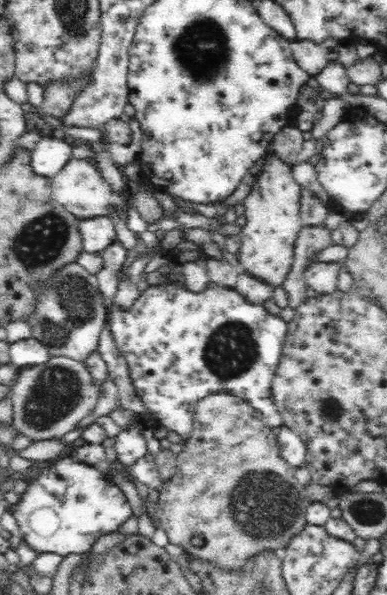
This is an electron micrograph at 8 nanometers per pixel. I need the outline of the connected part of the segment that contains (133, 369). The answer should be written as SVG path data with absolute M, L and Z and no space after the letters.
M213 282L206 283L204 291L200 291L200 293L193 293L183 284L162 284L159 286L149 286L146 291L142 291L130 311L122 311L119 307L114 305L112 313L107 317L108 320L110 320L110 330L112 330L112 334L114 334L118 342L118 348L120 348L120 351L124 354L124 358L126 358L129 367L129 376L132 384L134 384L134 388L136 388L136 394L142 398L144 406L148 408L147 417L155 420L156 423L164 424L168 430L174 431L180 435L182 440L188 439L192 434L194 413L198 400L210 394L220 392L246 400L251 407L254 408L258 419L264 425L276 429L283 424L282 416L280 412L278 412L271 394L271 381L274 379L275 369L278 367L281 355L283 354L282 346L287 335L288 324L282 317L279 317L278 314L272 315L263 304L252 303L252 301L249 301L234 288L225 288Z

